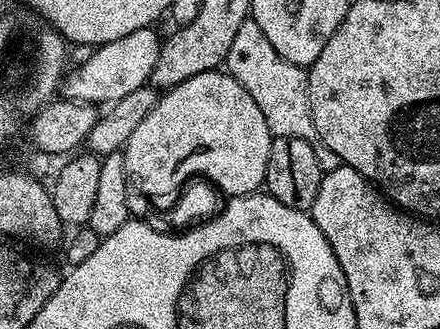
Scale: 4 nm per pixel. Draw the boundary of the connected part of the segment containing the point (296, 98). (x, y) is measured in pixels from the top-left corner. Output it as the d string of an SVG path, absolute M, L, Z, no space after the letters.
M252 20L246 22L241 35L231 46L227 59L227 72L235 80L239 80L239 84L243 84L247 92L251 92L251 100L255 100L255 104L259 104L259 108L267 112L269 130L274 138L307 140L307 144L314 146L315 160L319 160L319 168L322 172L333 170L338 166L335 152L331 152L331 148L318 144L315 124L310 115L308 69L283 60L283 56L275 52L271 40L263 36L263 28L259 28L257 22Z

